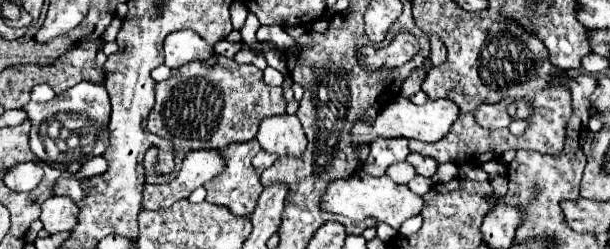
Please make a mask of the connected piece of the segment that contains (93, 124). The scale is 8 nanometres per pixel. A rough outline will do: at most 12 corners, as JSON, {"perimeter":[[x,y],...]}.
{"perimeter":[[79,82],[55,96],[65,176],[105,152],[111,114],[105,86]]}

